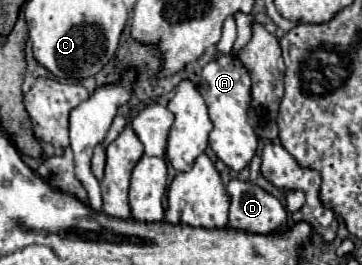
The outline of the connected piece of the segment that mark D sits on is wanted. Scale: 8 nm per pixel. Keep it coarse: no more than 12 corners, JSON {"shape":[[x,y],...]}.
{"shape":[[230,180],[230,228],[264,236],[286,208],[252,182]]}

